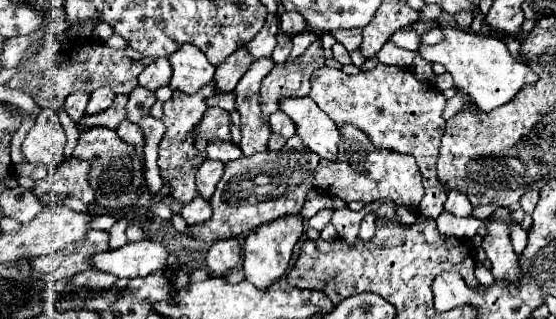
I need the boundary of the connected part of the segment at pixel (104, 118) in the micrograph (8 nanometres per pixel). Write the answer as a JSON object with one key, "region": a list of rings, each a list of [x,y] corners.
{"region":[[[117,95],[115,101],[113,101],[113,107],[109,107],[107,111],[103,111],[99,115],[85,115],[79,125],[83,125],[83,129],[85,127],[93,127],[93,125],[105,125],[105,127],[117,129],[117,125],[125,119],[127,101],[129,101],[127,95]]]}

